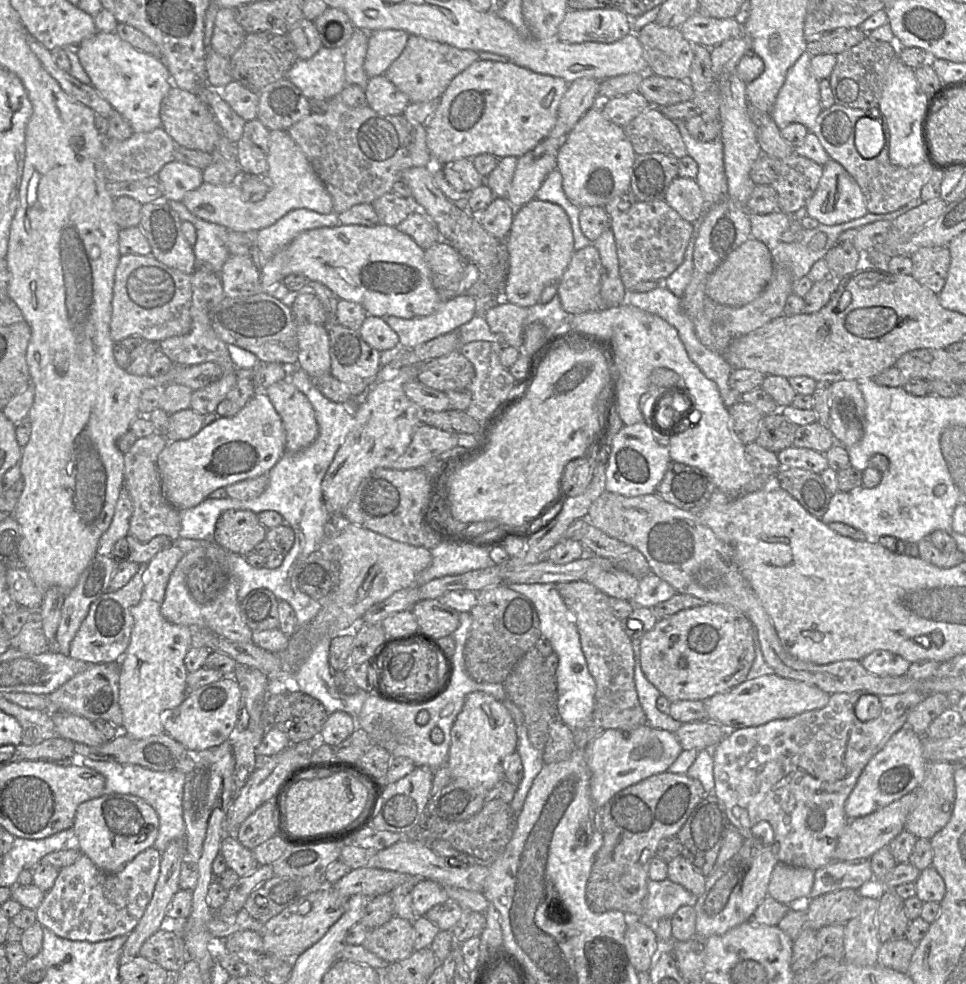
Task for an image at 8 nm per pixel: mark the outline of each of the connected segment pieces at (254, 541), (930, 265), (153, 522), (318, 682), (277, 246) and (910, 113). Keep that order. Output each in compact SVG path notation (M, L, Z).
M227 510L216 523L213 542L224 548L227 552L243 557L251 554L257 544L265 540L267 528L258 520L257 514L250 510Z
M947 246L923 247L912 254L912 277L938 295L944 287L950 253Z
M154 433L149 437L136 439L124 454L123 487L128 491L133 505L128 534L142 543L149 542L159 535L164 535L174 542L180 539L180 511L164 497L157 468L158 456L168 443L163 435Z
M321 638L292 678L292 686L319 701L326 712L345 712L356 720L369 696L368 691L352 695L336 690L333 671L329 666L329 647L332 638Z
M295 209L288 212L273 225L255 233L255 243L251 250L253 262L260 270L278 251L289 245L300 233L328 227L333 228L339 223L338 214L320 214L308 209Z
M896 55L887 68L877 108L883 123L889 130L889 160L891 164L907 168L925 162L920 121L925 112L928 97L919 86L915 69L904 64Z

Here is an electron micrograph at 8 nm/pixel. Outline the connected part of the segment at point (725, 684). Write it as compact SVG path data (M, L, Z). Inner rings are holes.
M707 603L658 619L653 629L640 639L642 672L671 703L679 700L705 701L733 689L747 679L754 659L754 626L742 612L728 605Z

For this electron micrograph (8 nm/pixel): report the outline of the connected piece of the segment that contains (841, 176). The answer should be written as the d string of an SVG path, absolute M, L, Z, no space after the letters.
M833 159L823 166L818 187L805 207L808 216L819 223L832 226L863 217L868 213L862 190L854 178Z

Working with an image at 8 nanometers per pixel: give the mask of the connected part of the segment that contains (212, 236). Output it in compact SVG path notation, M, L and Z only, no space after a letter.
M169 201L182 222L192 223L197 232L193 246L197 267L204 267L219 274L230 255L226 247L228 229L223 225L207 222L192 214L182 202Z

